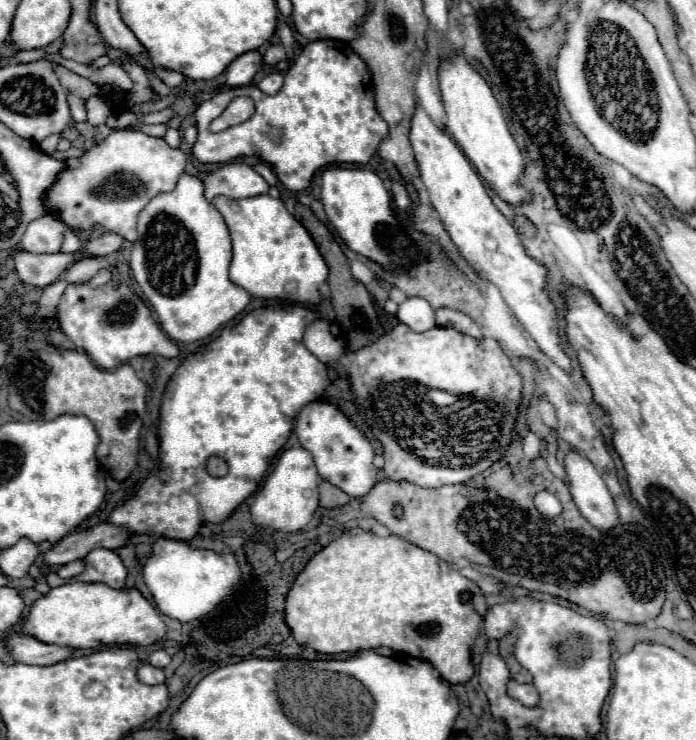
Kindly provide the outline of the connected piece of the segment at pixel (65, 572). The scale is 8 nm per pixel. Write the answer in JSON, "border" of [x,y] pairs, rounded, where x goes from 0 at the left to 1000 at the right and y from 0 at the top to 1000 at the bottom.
{"border":[[[114,755],[114,758],[105,758],[105,761],[99,761],[99,764],[91,764],[82,774],[85,774],[88,780],[108,780],[108,777],[114,777],[119,769],[122,769],[122,761]]]}

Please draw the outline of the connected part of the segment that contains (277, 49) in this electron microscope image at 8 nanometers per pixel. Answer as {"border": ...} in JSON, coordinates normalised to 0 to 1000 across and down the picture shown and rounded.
{"border":[[[404,58],[389,61],[389,64],[381,69],[381,74],[378,74],[378,82],[381,82],[384,88],[398,88],[398,85],[407,82],[407,80],[409,80],[409,64],[407,64]]]}

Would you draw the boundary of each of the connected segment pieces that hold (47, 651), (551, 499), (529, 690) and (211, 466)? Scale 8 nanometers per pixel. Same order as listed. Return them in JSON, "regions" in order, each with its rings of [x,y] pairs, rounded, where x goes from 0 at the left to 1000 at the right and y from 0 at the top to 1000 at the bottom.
{"regions":[[[[24,855],[10,858],[7,872],[13,874],[13,882],[24,896],[39,896],[39,899],[79,899],[85,893],[93,893],[105,885],[105,874],[85,874],[85,872],[70,872],[59,869],[50,861],[33,861]]],[[[777,664],[769,669],[769,685],[786,696],[786,699],[800,699],[806,693],[806,680],[797,669],[786,666],[786,664]]],[[[737,915],[728,923],[728,939],[743,945],[754,955],[772,955],[774,950],[774,936],[766,923],[743,923]]],[[[303,618],[303,620],[297,623],[297,636],[300,636],[303,642],[309,642],[309,645],[320,645],[320,642],[326,642],[326,628],[323,628],[320,620]]]]}

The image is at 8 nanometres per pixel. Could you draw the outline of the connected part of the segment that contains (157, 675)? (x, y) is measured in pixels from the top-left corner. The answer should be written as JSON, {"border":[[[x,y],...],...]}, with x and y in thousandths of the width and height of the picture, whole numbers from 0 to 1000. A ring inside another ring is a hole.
{"border":[[[203,896],[197,901],[197,918],[211,926],[228,926],[228,923],[237,923],[237,909],[234,909],[234,904],[217,901],[214,896]]]}

